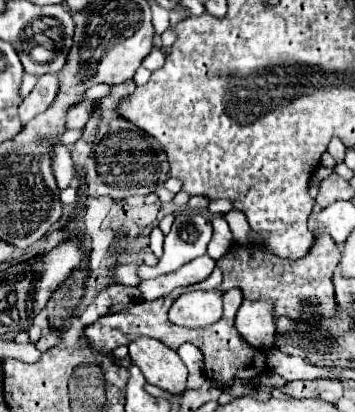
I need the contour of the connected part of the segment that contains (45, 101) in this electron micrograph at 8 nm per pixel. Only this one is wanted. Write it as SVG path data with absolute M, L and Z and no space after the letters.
M46 74L38 78L38 84L34 86L34 90L24 98L22 106L20 106L20 118L22 122L30 122L30 118L34 118L36 114L44 112L52 100L56 98L58 92L58 78L54 74Z

